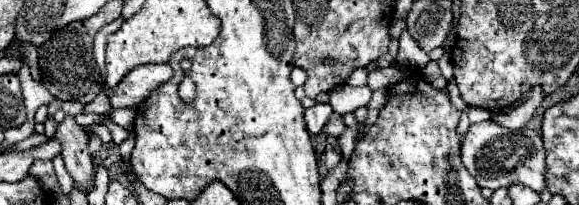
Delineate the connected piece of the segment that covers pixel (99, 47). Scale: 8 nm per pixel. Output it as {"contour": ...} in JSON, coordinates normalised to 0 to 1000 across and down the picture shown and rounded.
{"contour":[[[204,83],[200,102],[193,102],[193,112],[180,122],[180,132],[169,151],[169,171],[166,171],[166,200],[161,205],[162,288],[174,346],[178,385],[183,376],[181,249],[185,234],[185,176],[190,171],[190,161],[197,161],[197,151],[207,132],[207,112],[211,112],[211,102],[214,102],[214,93],[211,93],[211,83]]]}

